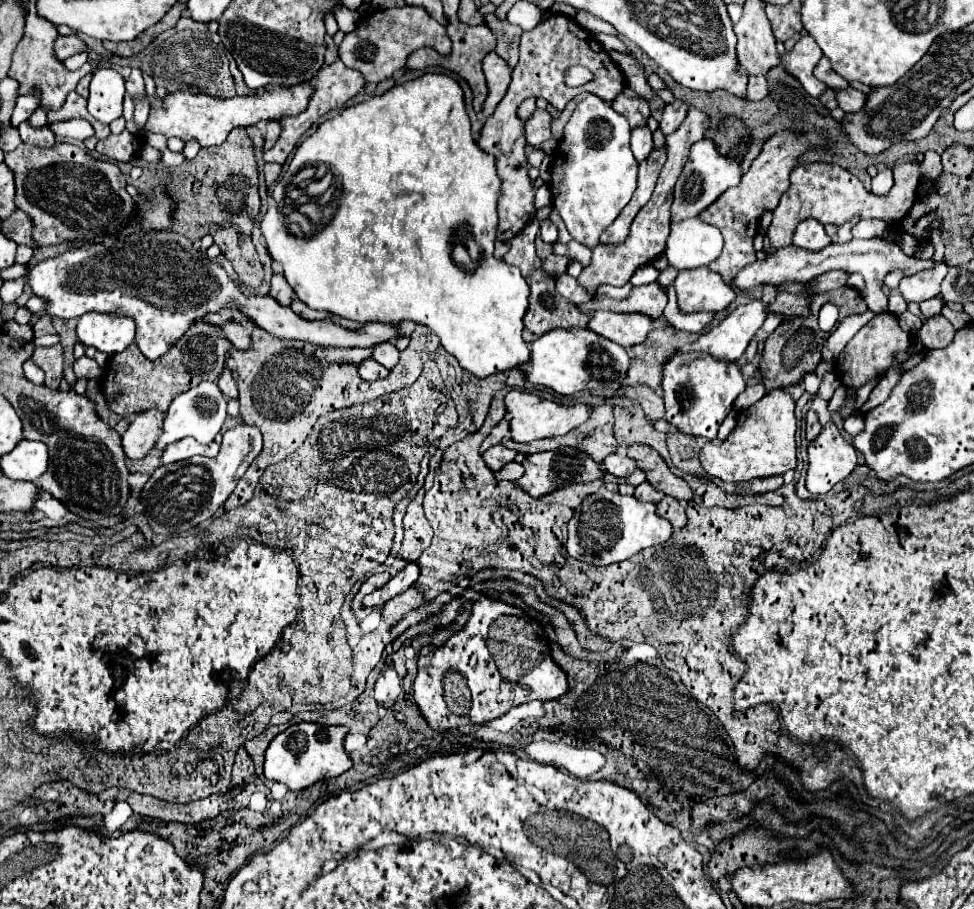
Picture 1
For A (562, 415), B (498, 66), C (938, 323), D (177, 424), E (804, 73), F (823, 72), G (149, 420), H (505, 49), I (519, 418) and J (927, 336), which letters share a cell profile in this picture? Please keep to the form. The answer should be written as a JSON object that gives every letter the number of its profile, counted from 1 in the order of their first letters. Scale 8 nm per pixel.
{"A":1,"B":2,"C":3,"D":4,"E":5,"F":6,"G":7,"H":8,"I":1,"J":3}

